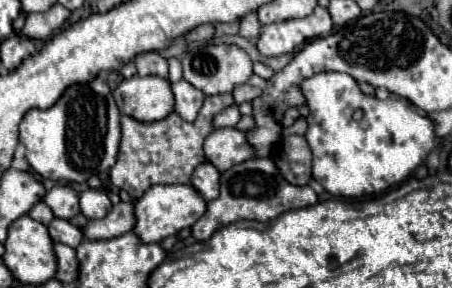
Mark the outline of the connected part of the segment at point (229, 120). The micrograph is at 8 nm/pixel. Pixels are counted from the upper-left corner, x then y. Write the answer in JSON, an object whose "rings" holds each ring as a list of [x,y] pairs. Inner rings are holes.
{"rings":[[[233,105],[233,107],[223,109],[223,111],[213,119],[213,127],[215,127],[215,129],[219,129],[219,127],[235,127],[235,125],[239,123],[239,119],[241,119],[241,113],[239,113],[237,105]]]}

